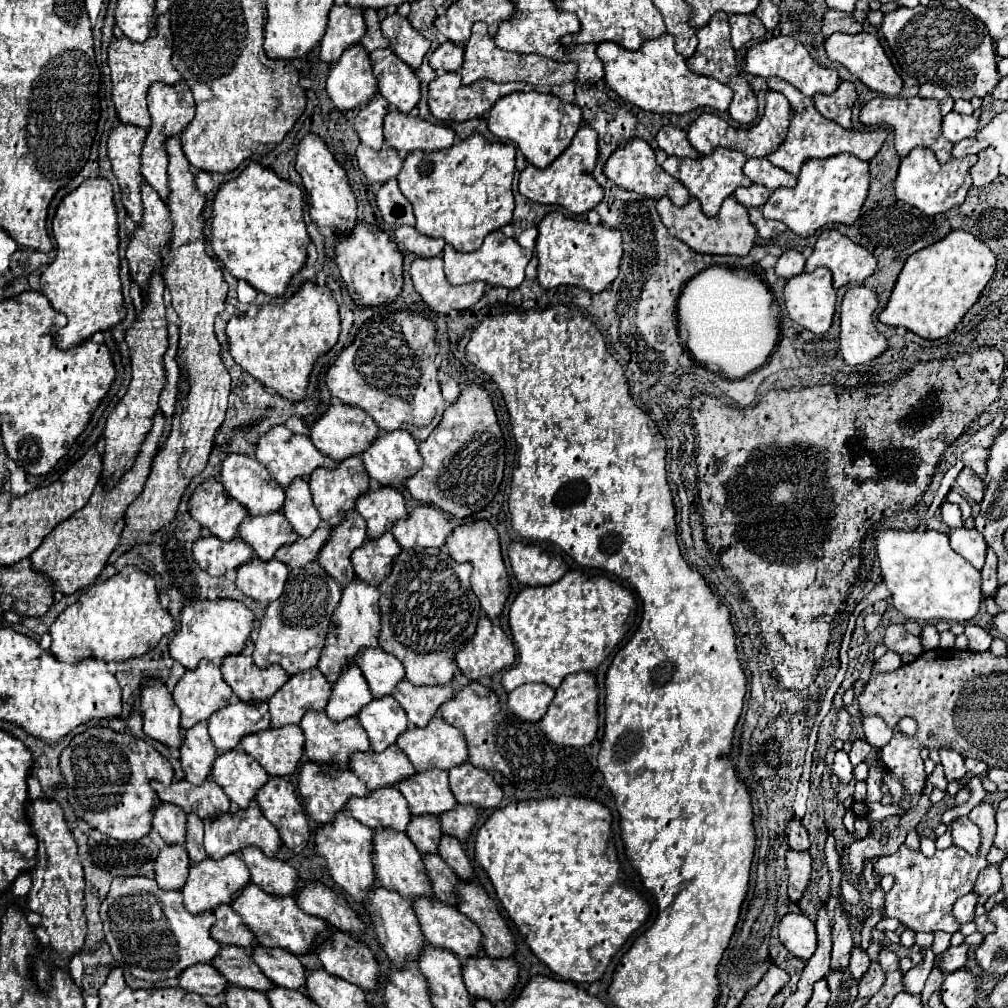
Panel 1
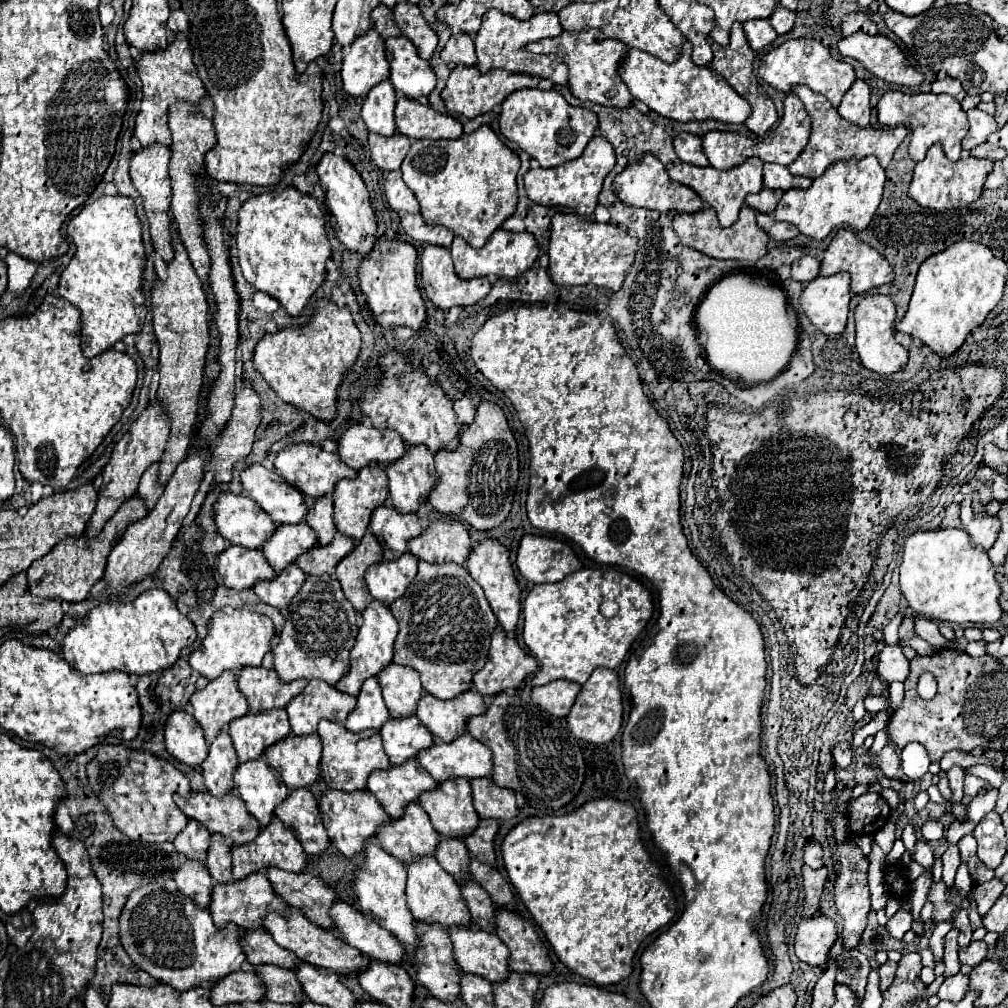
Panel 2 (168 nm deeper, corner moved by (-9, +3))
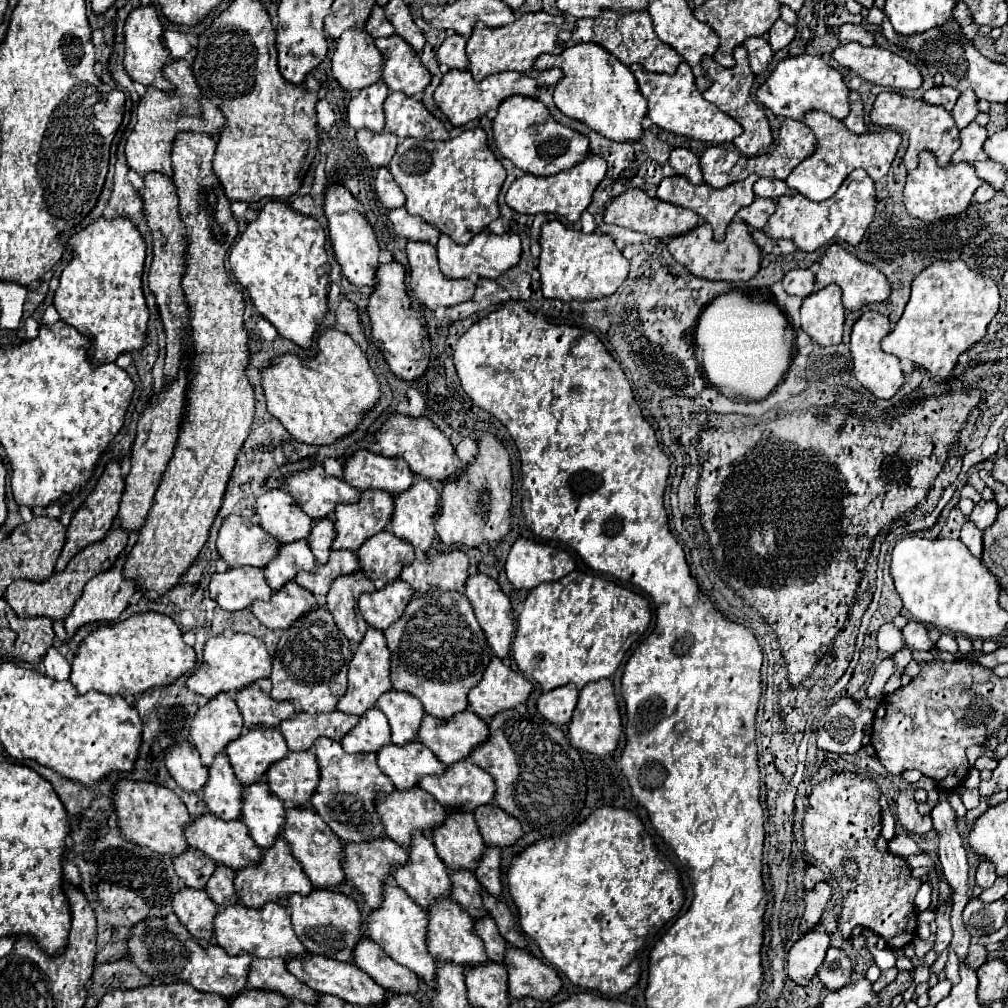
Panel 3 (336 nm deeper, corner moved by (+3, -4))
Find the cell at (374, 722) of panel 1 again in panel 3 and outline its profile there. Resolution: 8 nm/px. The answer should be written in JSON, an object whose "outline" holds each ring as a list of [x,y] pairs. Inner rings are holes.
{"outline":[[[410,742],[410,746],[382,746],[376,758],[380,770],[390,776],[398,790],[408,790],[416,786],[424,774],[442,774],[446,768],[422,742]]]}

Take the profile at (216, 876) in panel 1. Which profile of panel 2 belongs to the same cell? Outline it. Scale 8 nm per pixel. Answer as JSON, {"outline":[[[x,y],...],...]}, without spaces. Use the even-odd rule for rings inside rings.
{"outline":[[[250,875],[250,879],[244,879],[242,883],[218,883],[212,893],[212,903],[208,911],[218,929],[224,929],[228,923],[234,923],[242,929],[260,929],[270,911],[278,911],[282,917],[286,917],[288,905],[282,901],[280,895],[276,895],[266,875]]]}

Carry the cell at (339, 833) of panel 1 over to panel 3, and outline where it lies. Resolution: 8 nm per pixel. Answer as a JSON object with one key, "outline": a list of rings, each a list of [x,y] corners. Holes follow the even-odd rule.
{"outline":[[[384,884],[380,906],[370,912],[370,918],[366,922],[368,936],[398,964],[408,966],[412,972],[416,972],[428,986],[434,986],[434,958],[426,950],[426,912],[410,900],[410,896],[400,890],[398,886]]]}

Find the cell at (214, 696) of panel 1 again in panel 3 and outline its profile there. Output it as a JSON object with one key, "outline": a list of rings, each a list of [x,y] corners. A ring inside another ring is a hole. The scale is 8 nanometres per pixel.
{"outline":[[[216,694],[194,714],[188,740],[200,752],[202,764],[210,766],[212,758],[242,734],[242,726],[242,716],[232,694]]]}

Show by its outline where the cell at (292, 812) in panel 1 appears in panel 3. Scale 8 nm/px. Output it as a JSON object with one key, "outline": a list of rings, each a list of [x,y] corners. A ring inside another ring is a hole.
{"outline":[[[288,808],[282,838],[290,846],[290,850],[294,852],[294,858],[302,864],[306,876],[312,880],[314,886],[336,886],[344,880],[344,872],[340,868],[342,842],[334,836],[330,826],[326,826],[326,822],[318,818],[318,814],[306,808]]]}

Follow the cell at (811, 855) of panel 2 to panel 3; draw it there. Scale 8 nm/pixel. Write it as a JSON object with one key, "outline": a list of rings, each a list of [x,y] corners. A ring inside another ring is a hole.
{"outline":[[[816,866],[806,868],[806,872],[804,872],[804,886],[806,888],[812,888],[816,882],[824,882],[824,880],[826,880],[826,876],[820,868],[816,868]]]}

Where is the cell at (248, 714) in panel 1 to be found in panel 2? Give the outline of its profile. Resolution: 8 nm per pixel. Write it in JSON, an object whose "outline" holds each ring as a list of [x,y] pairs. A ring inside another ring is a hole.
{"outline":[[[284,709],[262,711],[262,715],[248,713],[246,717],[230,723],[228,733],[238,759],[246,763],[262,757],[270,745],[286,739],[290,735],[290,723]]]}

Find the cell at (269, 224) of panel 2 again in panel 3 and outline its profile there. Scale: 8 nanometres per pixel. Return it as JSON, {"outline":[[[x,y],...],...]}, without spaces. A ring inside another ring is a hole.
{"outline":[[[272,200],[266,202],[266,206],[258,212],[256,220],[248,222],[238,242],[232,246],[228,258],[236,282],[248,292],[256,310],[278,330],[280,336],[296,342],[302,348],[310,346],[316,328],[320,326],[324,314],[328,312],[326,286],[330,276],[330,264],[328,264],[324,244],[326,244],[326,234],[312,216],[292,210],[286,202]]]}

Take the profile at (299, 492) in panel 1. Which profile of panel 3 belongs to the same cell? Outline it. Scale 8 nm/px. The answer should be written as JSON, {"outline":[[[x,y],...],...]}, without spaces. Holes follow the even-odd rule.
{"outline":[[[320,518],[312,524],[310,536],[306,538],[308,546],[312,550],[312,554],[316,556],[318,562],[326,562],[330,548],[332,548],[332,540],[334,540],[334,524],[330,518]]]}

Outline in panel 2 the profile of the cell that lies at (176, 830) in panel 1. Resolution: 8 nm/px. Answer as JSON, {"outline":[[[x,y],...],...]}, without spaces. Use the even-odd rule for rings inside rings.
{"outline":[[[188,821],[188,825],[174,839],[174,847],[186,859],[196,859],[196,861],[204,863],[208,847],[210,847],[210,833],[202,825]]]}

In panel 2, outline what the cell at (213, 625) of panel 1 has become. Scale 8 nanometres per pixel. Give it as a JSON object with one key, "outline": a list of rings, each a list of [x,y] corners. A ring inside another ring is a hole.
{"outline":[[[234,611],[234,613],[214,613],[212,627],[208,637],[202,641],[202,647],[190,655],[190,665],[204,675],[206,679],[218,679],[224,671],[238,671],[244,667],[260,667],[264,655],[270,651],[270,641],[274,637],[274,625],[264,615],[250,611]]]}

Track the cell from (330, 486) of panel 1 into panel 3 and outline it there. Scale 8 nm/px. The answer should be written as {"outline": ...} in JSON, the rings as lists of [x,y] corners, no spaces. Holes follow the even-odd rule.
{"outline":[[[364,490],[360,502],[356,504],[346,504],[346,506],[338,506],[338,510],[334,510],[334,528],[336,528],[336,538],[334,538],[334,550],[342,548],[342,550],[350,550],[356,552],[362,542],[370,536],[374,536],[376,532],[382,532],[388,524],[392,516],[392,496],[386,494],[384,490]]]}

